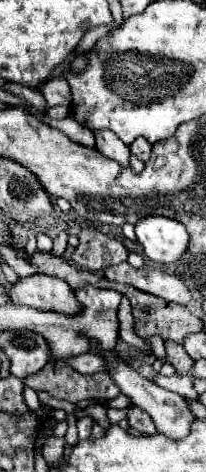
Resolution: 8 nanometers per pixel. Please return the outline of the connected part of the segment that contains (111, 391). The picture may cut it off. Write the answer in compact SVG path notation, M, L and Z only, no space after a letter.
M60 359L50 361L40 373L28 377L24 383L34 391L48 391L52 397L70 403L84 399L114 399L120 393L106 373L82 375Z

